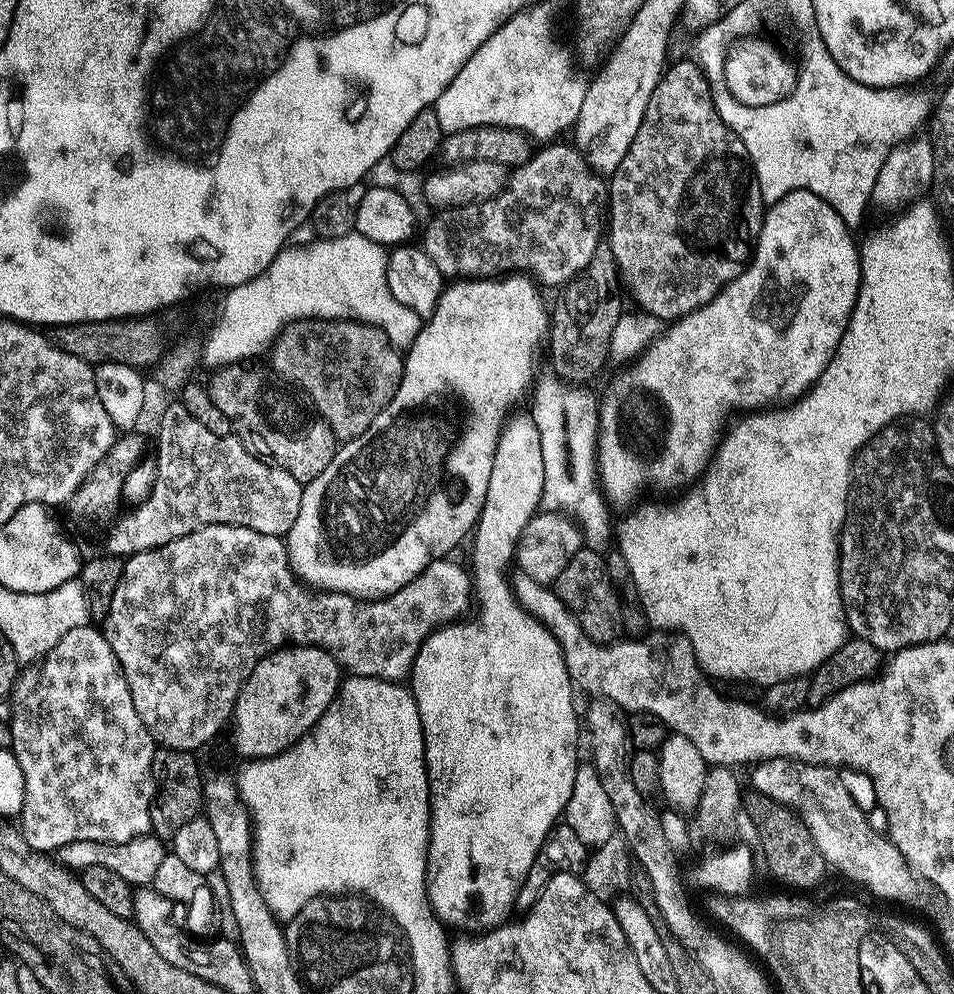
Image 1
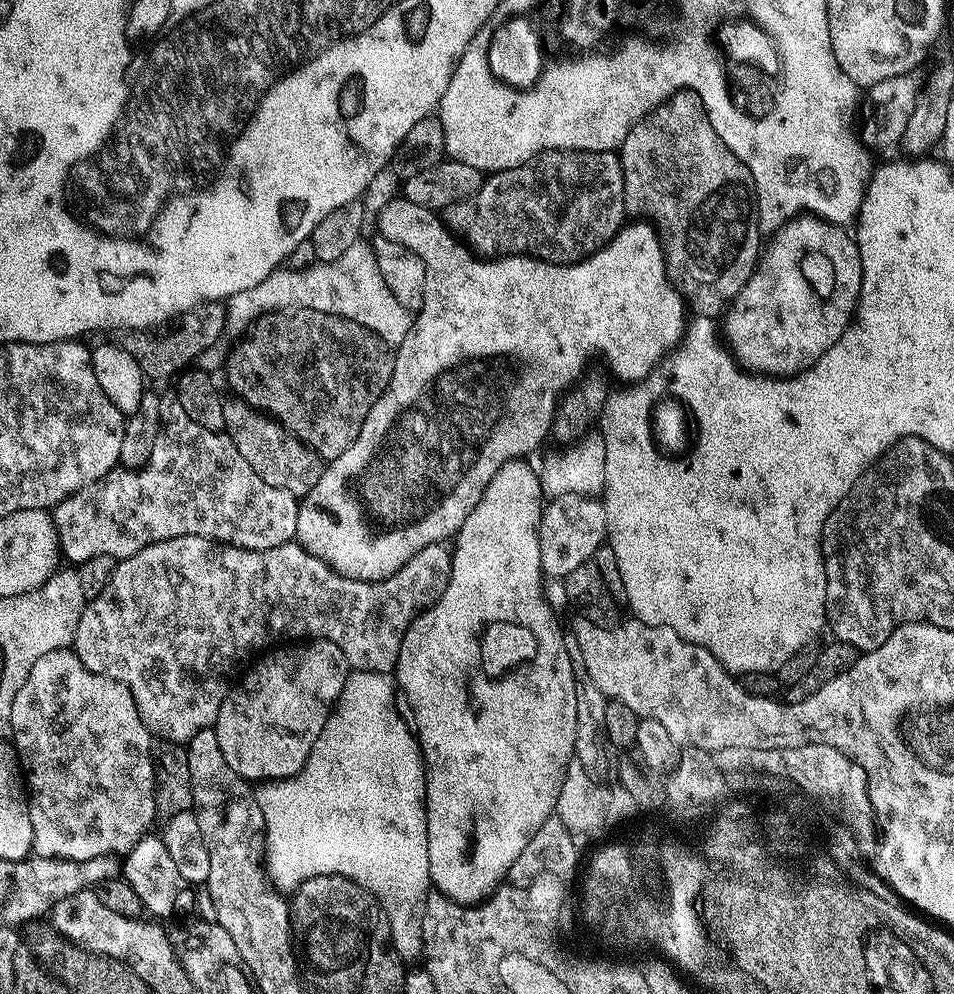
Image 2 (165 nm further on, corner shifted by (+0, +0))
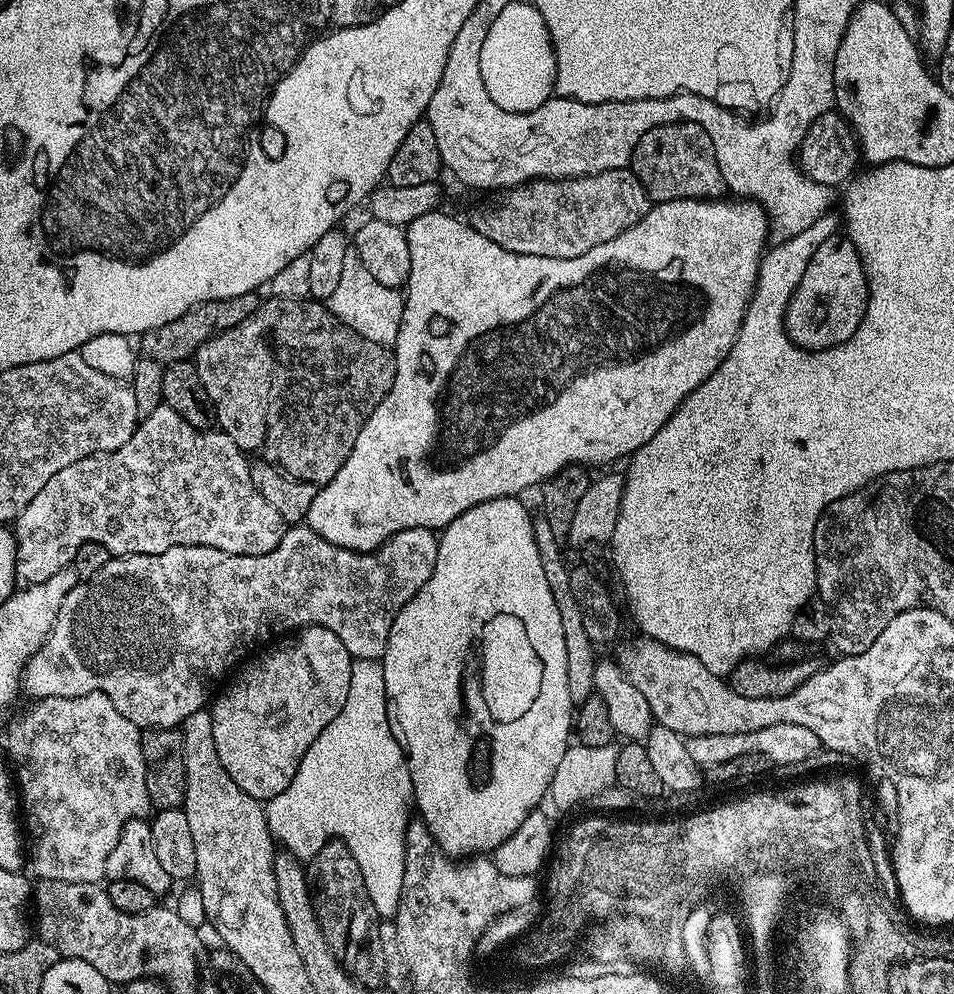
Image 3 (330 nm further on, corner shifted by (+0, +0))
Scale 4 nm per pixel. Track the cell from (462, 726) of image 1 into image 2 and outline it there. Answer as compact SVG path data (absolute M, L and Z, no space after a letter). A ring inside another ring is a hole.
M514 459L506 462L498 470L484 504L476 506L476 512L470 512L470 518L460 523L460 531L451 545L452 569L446 590L424 611L417 614L398 650L398 662L394 669L394 680L398 685L399 695L412 707L410 724L414 729L416 743L420 745L420 754L424 758L424 781L426 782L426 810L428 811L428 861L430 862L430 884L443 896L449 896L454 903L471 906L488 899L497 888L505 883L510 866L522 854L526 842L534 838L534 830L542 822L554 815L558 794L562 794L562 782L566 770L574 759L574 738L578 730L578 698L574 670L570 666L570 654L566 654L564 641L565 629L560 629L548 600L544 597L545 577L541 573L539 560L539 526L542 513L541 487L538 477L529 472L530 466L518 467Z

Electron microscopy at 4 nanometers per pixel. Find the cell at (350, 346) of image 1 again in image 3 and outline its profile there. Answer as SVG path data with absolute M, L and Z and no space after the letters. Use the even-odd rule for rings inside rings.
M275 297L265 299L246 322L238 322L225 332L211 336L194 357L198 378L214 402L216 424L246 454L253 454L284 469L295 480L323 486L329 484L342 470L354 442L358 442L358 430L370 418L370 414L386 398L396 373L396 357L392 348L383 348L370 338L362 338L350 326L346 326L321 301L311 298L291 300ZM312 403L312 420L320 433L317 436L299 436L292 424L304 424L308 412L304 407Z

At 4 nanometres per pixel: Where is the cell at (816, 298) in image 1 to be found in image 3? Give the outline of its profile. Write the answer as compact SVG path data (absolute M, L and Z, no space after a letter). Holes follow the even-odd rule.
M840 234L840 236L832 236L829 238L829 240L822 241L821 244L817 246L816 253L814 253L813 256L809 258L808 265L803 265L802 271L800 273L800 279L795 285L794 291L791 293L791 295L789 295L788 308L784 311L784 331L786 335L788 335L788 337L790 337L797 346L799 346L799 348L804 348L807 350L807 352L821 352L827 348L833 348L839 344L844 344L852 337L852 335L855 334L855 332L858 330L858 326L862 322L864 311L866 310L867 305L868 279L864 273L864 267L860 261L858 250L854 245L852 245L852 242L848 239L847 235Z

